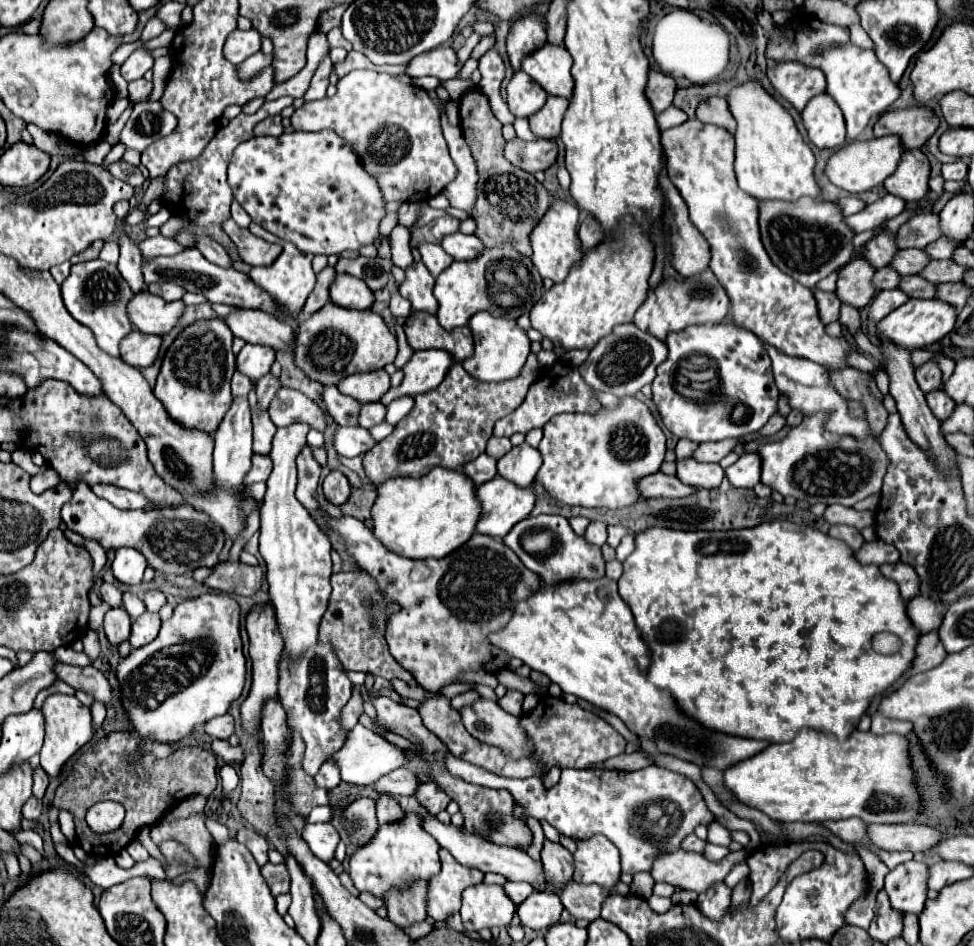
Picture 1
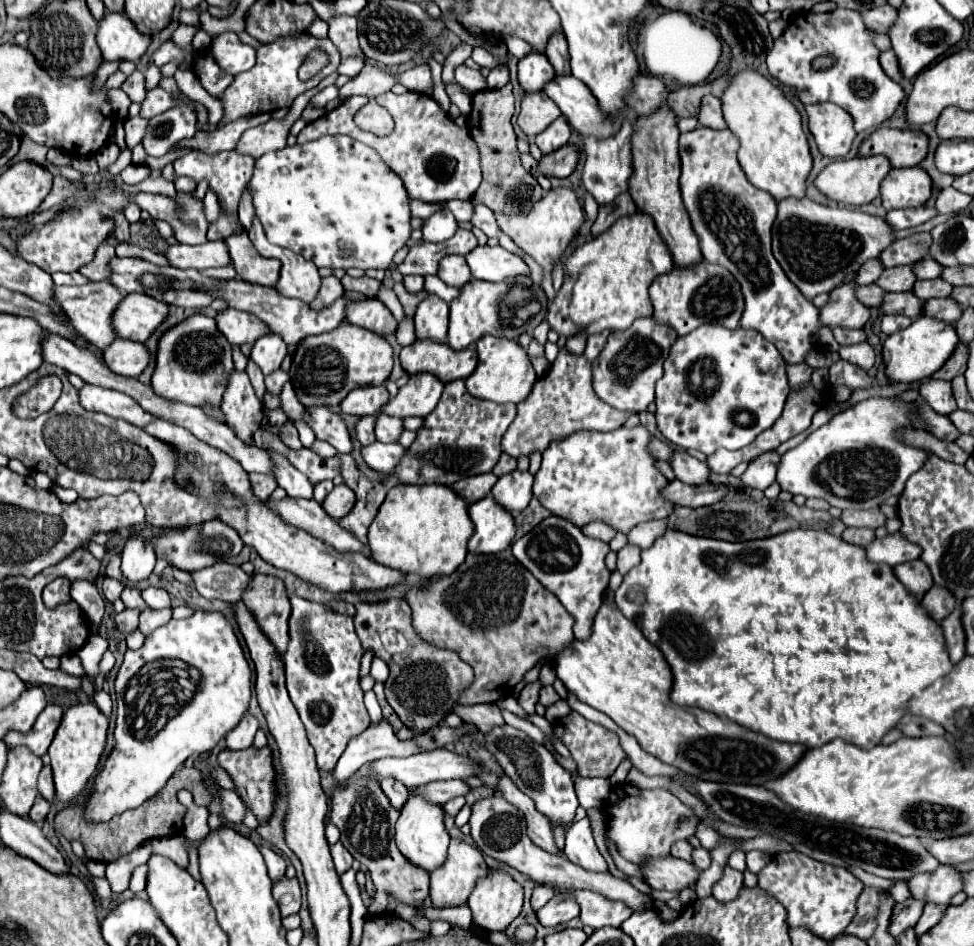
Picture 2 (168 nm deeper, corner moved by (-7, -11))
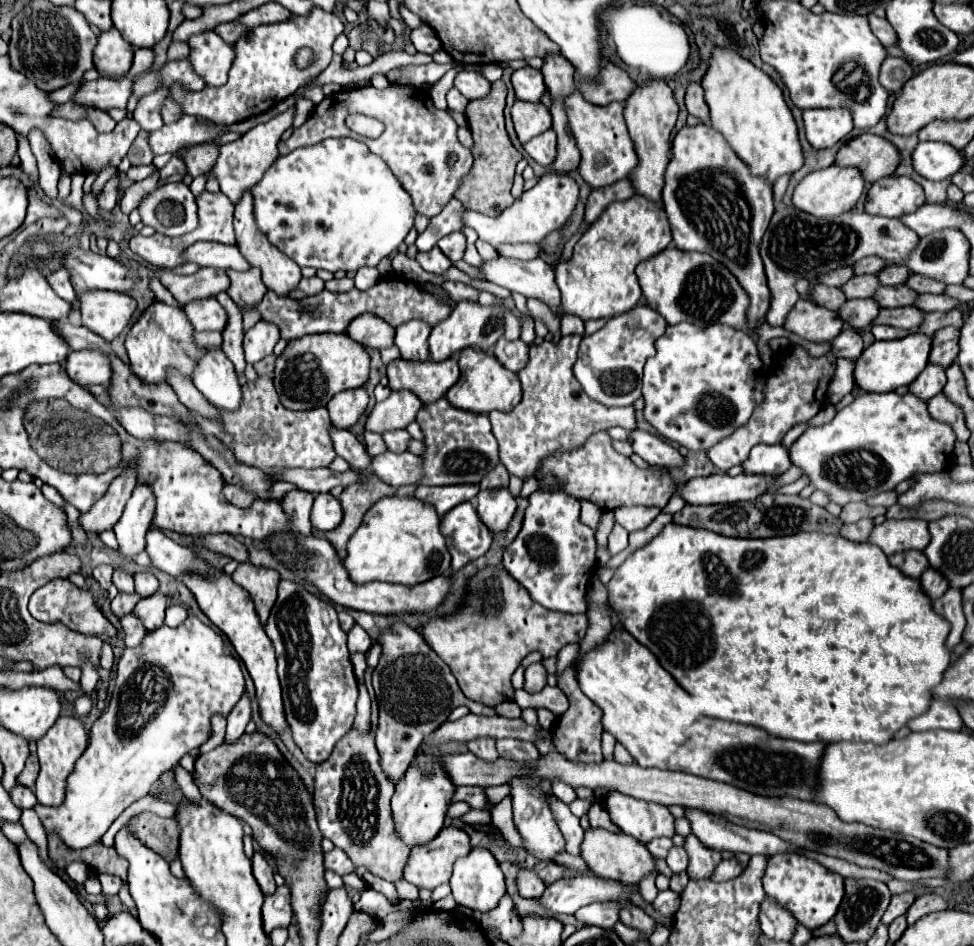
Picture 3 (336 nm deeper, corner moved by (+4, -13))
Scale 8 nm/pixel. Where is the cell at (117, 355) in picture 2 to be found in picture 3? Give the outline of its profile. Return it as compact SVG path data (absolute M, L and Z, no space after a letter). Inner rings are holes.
M96 350L70 352L64 368L66 368L66 374L80 386L90 386L90 384L108 386L110 382L108 356Z

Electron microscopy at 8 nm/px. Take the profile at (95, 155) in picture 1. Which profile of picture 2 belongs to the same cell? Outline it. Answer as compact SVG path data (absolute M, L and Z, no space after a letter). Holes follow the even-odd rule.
M121 150L121 154L119 154L119 158L107 168L107 172L111 174L111 176L117 176L125 166L129 166L131 164L131 152L129 150Z

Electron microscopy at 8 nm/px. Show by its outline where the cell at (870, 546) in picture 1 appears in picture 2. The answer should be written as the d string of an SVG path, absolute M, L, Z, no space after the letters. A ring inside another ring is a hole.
M899 532L889 534L883 540L873 540L871 546L867 546L869 562L887 564L887 566L897 566L897 564L903 564L903 562L911 562L911 560L919 558L919 554L921 554L919 546L903 540Z

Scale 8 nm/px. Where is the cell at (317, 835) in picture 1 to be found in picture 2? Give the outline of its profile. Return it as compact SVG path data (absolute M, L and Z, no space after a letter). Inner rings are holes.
M341 842L331 844L331 846L329 846L329 852L331 852L331 856L333 856L333 864L335 864L335 870L337 870L339 876L351 868L353 856L343 848Z

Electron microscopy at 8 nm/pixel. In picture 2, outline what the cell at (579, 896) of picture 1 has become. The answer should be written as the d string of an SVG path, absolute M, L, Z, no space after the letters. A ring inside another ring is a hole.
M535 882L535 886L547 886L551 888L555 894L569 894L575 898L575 902L581 908L581 922L591 926L591 928L603 928L603 926L615 926L619 928L623 924L623 920L629 918L629 914L633 912L629 906L625 906L625 902L619 900L609 900L603 894L597 894L593 890L577 890L577 888L559 888L553 884L541 884Z

